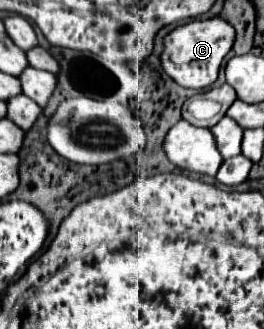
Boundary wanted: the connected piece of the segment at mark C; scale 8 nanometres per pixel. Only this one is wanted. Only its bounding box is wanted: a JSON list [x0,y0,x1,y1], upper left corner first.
[160,17,236,89]

